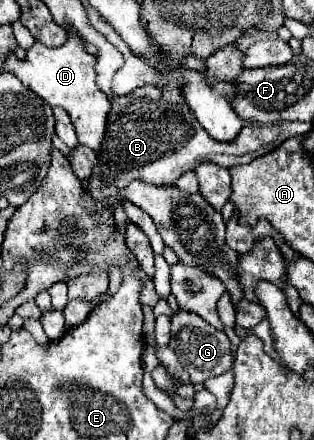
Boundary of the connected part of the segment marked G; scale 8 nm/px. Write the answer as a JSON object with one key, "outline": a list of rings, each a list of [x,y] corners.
{"outline":[[[178,309],[170,317],[170,347],[178,355],[180,363],[184,369],[190,373],[192,383],[206,383],[210,377],[222,375],[224,371],[230,369],[232,365],[232,355],[230,355],[230,341],[224,331],[218,331],[216,327],[208,325],[202,317]]]}

